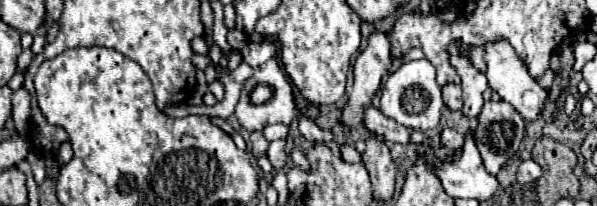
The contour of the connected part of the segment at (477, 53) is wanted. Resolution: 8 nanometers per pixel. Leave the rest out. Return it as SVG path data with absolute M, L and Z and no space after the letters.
M478 46L471 48L470 57L474 66L481 71L482 73L486 73L486 63L484 61L484 47Z

